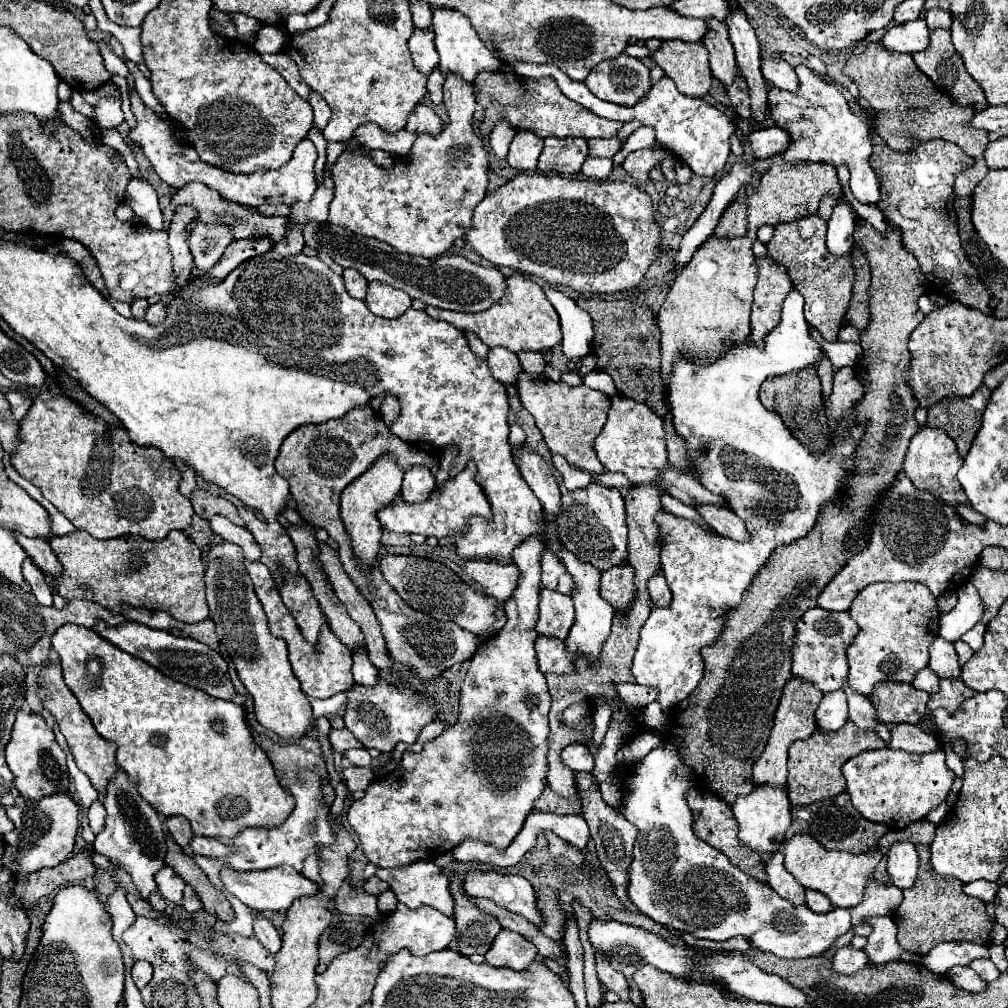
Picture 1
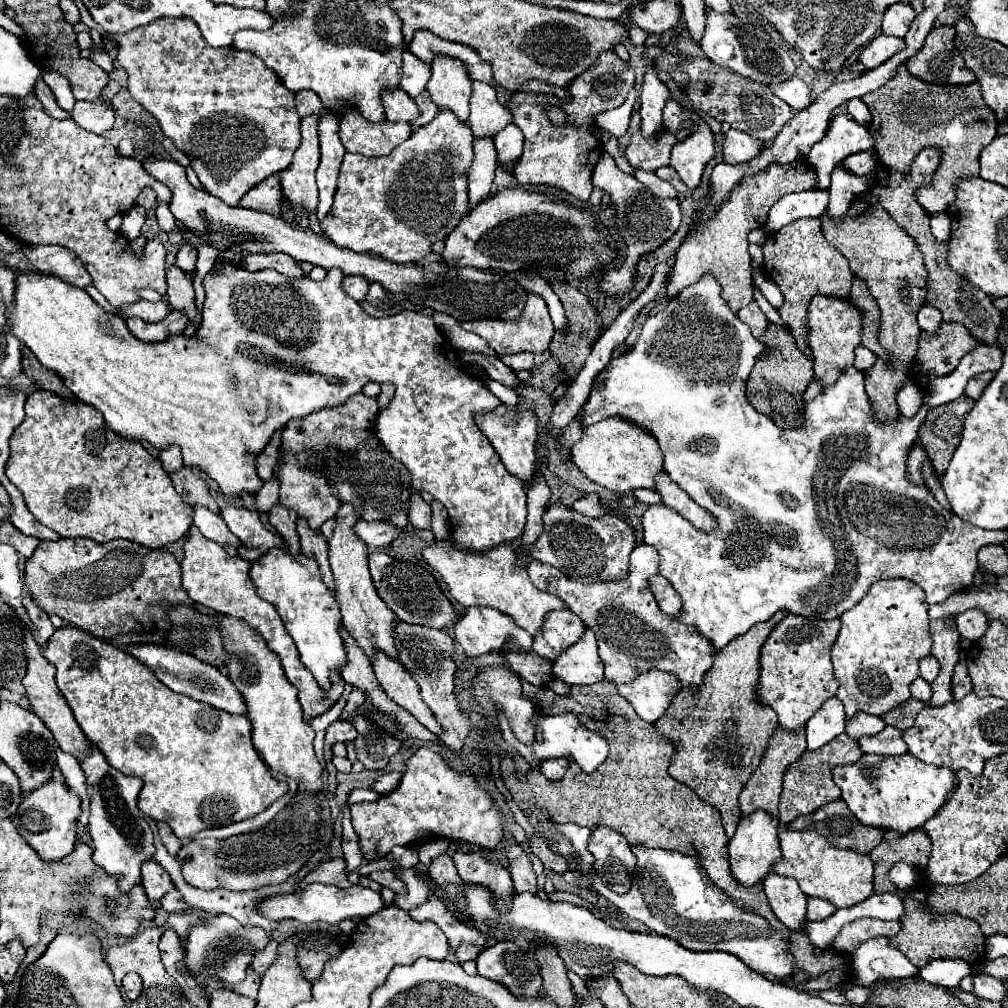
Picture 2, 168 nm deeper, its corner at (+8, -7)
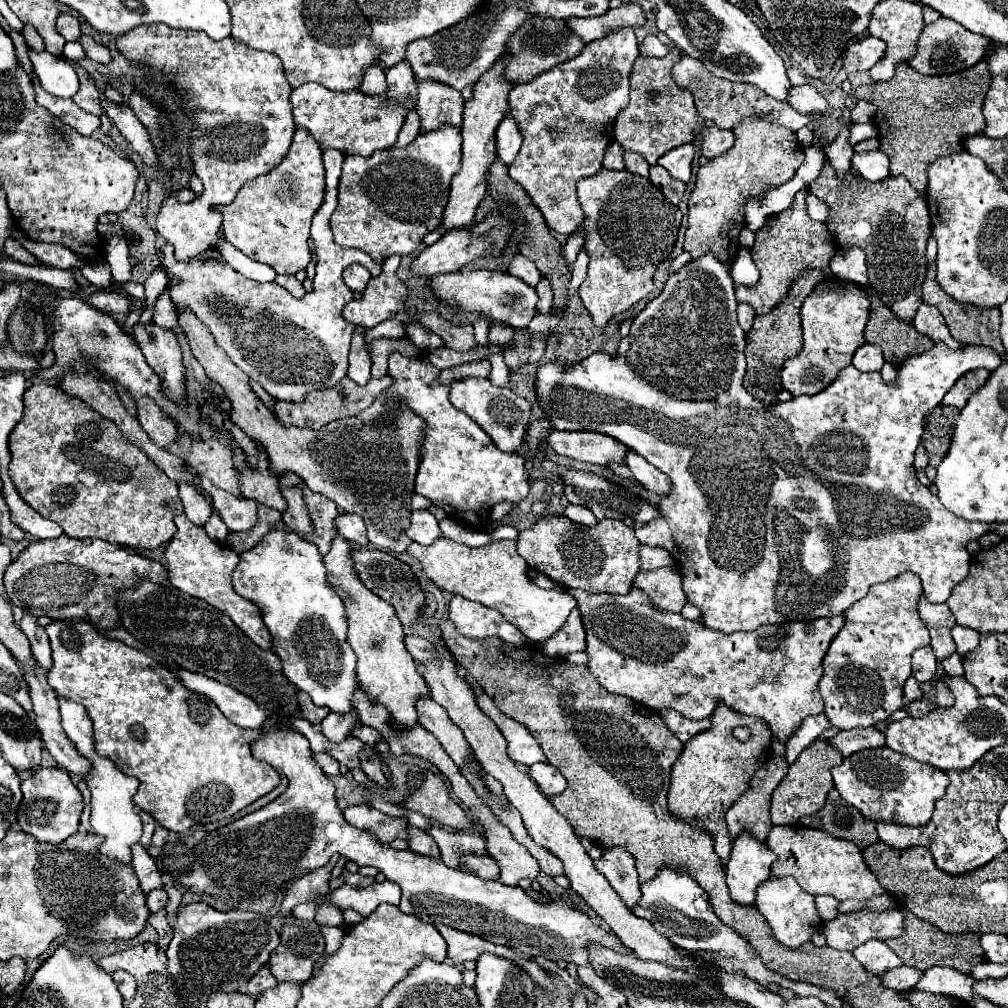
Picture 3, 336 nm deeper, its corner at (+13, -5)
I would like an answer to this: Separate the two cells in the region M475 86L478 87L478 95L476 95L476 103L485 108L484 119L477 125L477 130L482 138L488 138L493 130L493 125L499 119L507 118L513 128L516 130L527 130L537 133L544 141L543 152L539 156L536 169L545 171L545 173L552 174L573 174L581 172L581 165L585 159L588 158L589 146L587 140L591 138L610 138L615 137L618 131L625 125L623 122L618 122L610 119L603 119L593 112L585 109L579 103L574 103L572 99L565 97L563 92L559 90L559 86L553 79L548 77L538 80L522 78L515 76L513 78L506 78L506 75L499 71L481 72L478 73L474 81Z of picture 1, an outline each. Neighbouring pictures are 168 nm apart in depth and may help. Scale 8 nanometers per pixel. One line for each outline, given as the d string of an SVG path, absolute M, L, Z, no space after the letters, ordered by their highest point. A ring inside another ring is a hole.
M499 71L481 72L475 78L474 84L479 90L476 103L485 108L485 117L477 125L478 133L482 135L482 138L488 138L493 125L503 118L507 118L514 129L533 131L542 139L550 136L581 137L584 140L610 138L615 137L625 125L623 122L603 119L579 103L574 103L572 99L565 97L557 83L548 77L538 80L521 76L506 78L506 75Z
M550 136L543 141L543 152L539 156L536 169L562 175L581 172L581 165L589 153L587 140L581 137Z

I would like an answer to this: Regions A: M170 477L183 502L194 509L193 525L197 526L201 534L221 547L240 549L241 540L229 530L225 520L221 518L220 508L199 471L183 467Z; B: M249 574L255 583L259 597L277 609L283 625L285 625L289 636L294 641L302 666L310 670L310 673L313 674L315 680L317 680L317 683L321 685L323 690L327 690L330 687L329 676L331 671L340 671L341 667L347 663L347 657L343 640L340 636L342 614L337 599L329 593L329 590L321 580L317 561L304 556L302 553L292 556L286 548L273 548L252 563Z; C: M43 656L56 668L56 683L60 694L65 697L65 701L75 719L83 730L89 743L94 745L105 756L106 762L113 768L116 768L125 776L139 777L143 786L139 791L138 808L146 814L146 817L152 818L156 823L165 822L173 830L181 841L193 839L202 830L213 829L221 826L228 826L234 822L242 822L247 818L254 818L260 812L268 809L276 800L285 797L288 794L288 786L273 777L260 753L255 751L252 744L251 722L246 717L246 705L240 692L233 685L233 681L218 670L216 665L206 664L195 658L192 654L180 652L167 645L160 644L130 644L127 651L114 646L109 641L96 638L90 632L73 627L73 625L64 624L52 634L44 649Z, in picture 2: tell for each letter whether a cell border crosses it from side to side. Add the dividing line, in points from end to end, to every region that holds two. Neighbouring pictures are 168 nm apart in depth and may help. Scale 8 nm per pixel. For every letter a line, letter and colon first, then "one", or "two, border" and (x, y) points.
A: two, border (193, 508), (203, 505), (219, 514)
B: one
C: two, border (126, 653), (136, 657), (165, 686), (174, 691), (230, 713), (245, 715)

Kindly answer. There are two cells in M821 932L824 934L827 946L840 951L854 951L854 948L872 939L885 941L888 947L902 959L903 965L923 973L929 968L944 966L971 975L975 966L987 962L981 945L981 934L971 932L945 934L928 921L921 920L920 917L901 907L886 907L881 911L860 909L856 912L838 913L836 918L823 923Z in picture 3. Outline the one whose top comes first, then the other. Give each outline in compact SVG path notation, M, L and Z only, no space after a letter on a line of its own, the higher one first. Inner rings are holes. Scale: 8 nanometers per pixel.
M901 907L886 909L860 909L856 912L839 914L833 920L825 921L821 932L827 946L840 951L854 951L854 948L868 940L882 941L897 938L904 933L905 911Z
M904 911L904 933L897 936L897 938L885 940L888 947L902 959L903 965L920 970L923 973L929 968L944 966L954 968L954 970L962 972L962 974L971 975L975 966L987 962L981 945L981 934L968 932L948 935L938 930L936 926L929 924L928 921L914 916L912 912Z

